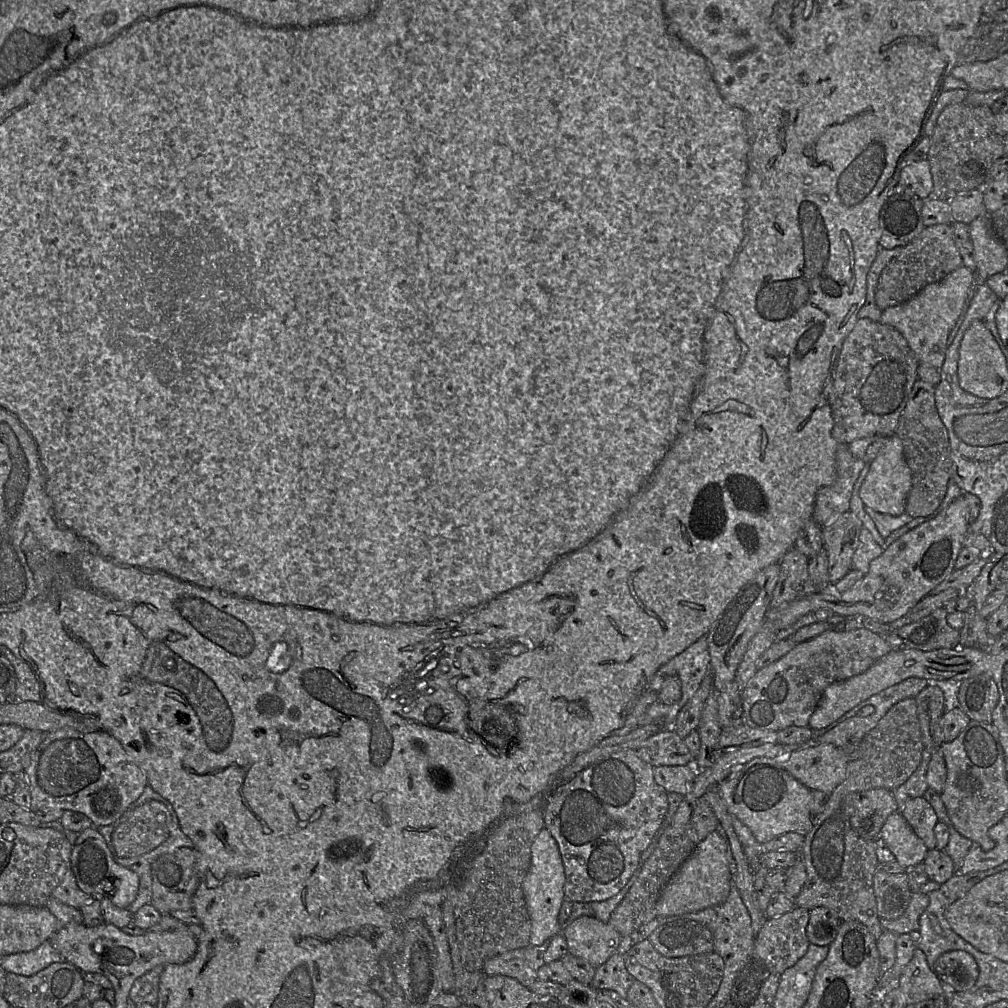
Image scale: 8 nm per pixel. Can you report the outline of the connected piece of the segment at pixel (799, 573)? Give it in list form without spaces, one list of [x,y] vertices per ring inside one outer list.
[[[794,547],[785,553],[780,560],[779,578],[770,609],[819,591],[809,577],[808,563],[809,558]]]

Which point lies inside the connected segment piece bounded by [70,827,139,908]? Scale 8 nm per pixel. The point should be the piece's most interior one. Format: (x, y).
(96, 872)

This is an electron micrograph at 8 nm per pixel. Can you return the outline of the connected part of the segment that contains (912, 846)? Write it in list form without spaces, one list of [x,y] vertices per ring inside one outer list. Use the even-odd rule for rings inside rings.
[[[894,812],[887,817],[878,838],[895,856],[896,861],[906,869],[923,862],[928,851],[901,812]]]

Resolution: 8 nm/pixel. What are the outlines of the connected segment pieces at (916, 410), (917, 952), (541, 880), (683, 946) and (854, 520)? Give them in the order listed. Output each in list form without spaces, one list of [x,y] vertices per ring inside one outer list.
[[[917,379],[901,413],[895,434],[903,443],[903,453],[912,473],[912,487],[905,512],[912,518],[932,514],[944,499],[952,477],[951,447],[948,431],[935,404],[935,386]]]
[[[915,948],[912,959],[903,970],[899,989],[906,1004],[934,1000],[943,993],[943,983],[929,968],[925,954],[918,948]]]
[[[544,827],[531,845],[529,870],[523,880],[522,889],[531,922],[530,945],[539,946],[561,932],[558,921],[564,895],[565,872],[558,845]]]
[[[685,918],[660,925],[648,939],[656,951],[667,958],[714,952],[710,930]]]
[[[851,511],[838,515],[828,525],[821,527],[823,548],[829,560],[828,571],[831,584],[836,583],[851,569],[852,557],[859,545],[859,534],[862,527],[862,521]]]

